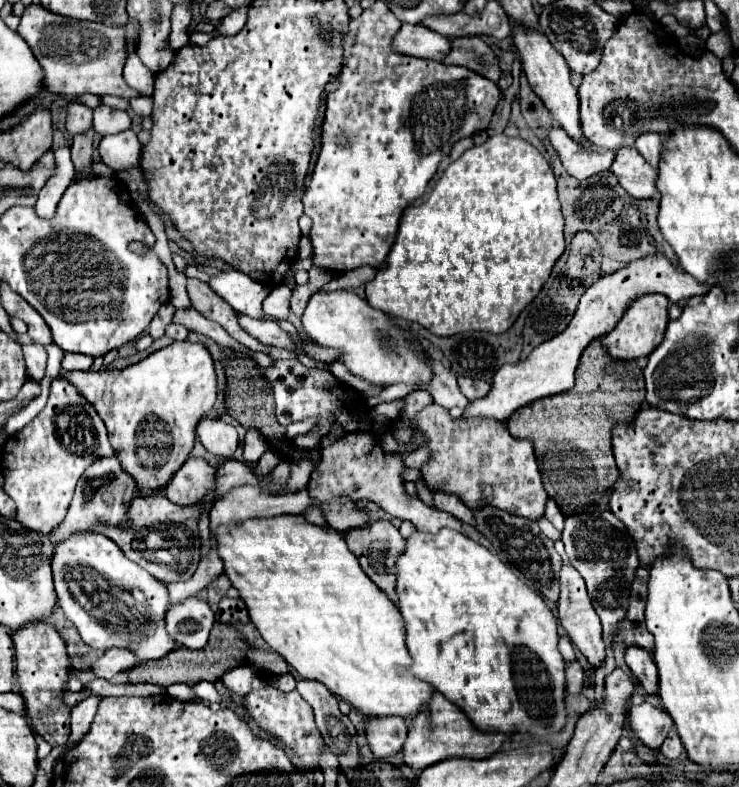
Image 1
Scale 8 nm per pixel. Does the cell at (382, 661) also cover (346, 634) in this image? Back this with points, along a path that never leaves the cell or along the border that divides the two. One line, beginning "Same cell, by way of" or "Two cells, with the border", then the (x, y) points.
Same cell, by way of (360, 653)

